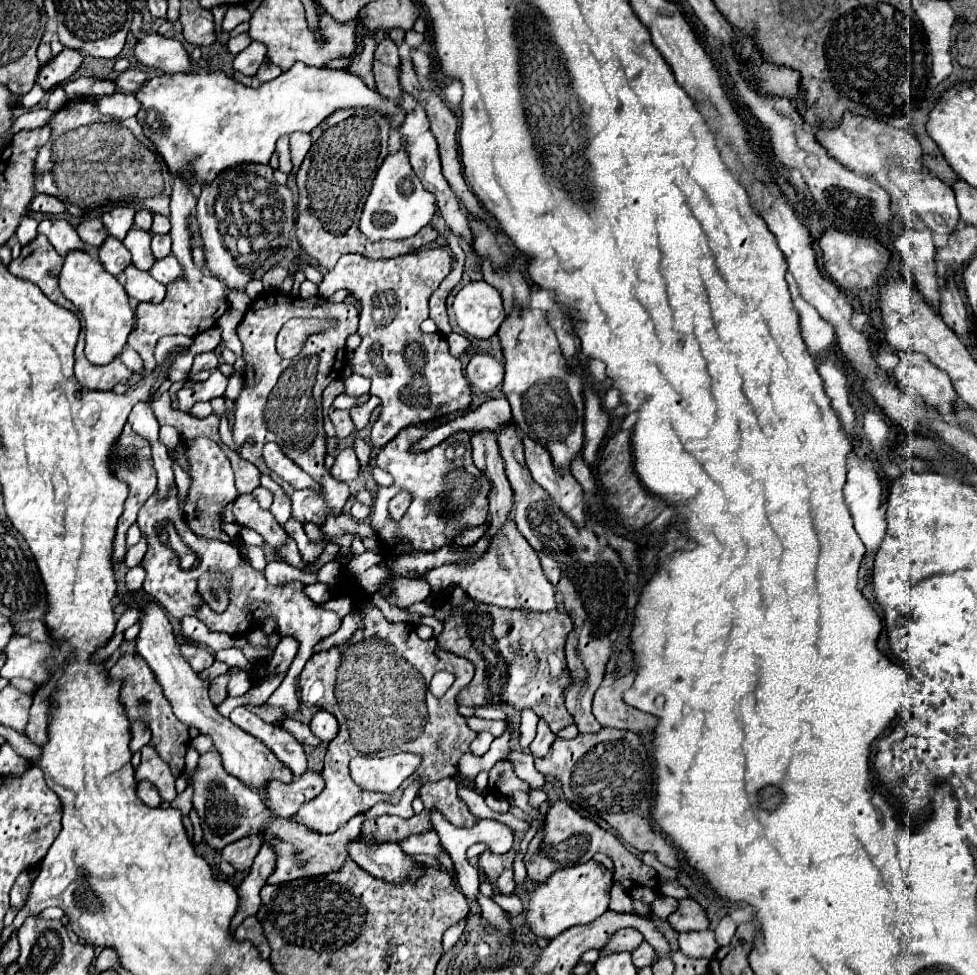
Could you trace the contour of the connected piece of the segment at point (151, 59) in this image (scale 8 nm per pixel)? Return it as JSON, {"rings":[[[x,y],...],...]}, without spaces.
{"rings":[[[148,34],[136,44],[136,58],[144,66],[158,68],[166,74],[176,72],[198,72],[192,58],[184,50],[184,46],[174,40],[160,34]]]}

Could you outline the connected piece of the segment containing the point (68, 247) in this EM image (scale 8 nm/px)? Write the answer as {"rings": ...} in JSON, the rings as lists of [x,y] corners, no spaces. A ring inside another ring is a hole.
{"rings":[[[46,218],[40,222],[38,232],[50,240],[50,244],[60,252],[60,256],[66,256],[72,250],[86,250],[86,244],[66,220]]]}

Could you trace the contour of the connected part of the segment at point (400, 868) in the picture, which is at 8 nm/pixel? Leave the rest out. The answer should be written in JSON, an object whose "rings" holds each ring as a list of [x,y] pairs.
{"rings":[[[358,836],[348,842],[348,854],[360,868],[388,882],[402,882],[406,876],[416,880],[422,874],[422,868],[406,856],[396,842],[372,844],[366,842],[364,836]]]}

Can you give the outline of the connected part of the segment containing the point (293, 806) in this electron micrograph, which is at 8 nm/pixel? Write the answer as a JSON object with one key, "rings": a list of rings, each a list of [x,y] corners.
{"rings":[[[306,772],[300,776],[300,780],[292,784],[282,782],[268,782],[264,786],[264,800],[268,810],[272,812],[272,818],[288,818],[298,812],[298,808],[316,798],[324,788],[324,780],[316,772]]]}

